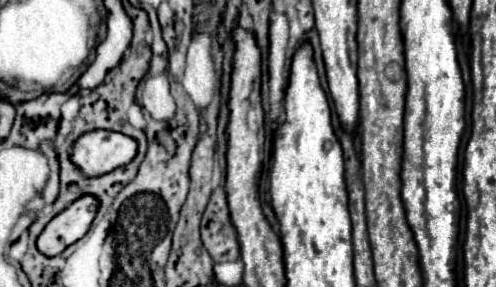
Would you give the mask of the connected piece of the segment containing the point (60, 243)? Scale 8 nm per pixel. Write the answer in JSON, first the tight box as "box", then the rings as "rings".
{"box":[37,195,97,257],"rings":[[[81,195],[65,211],[55,215],[37,239],[37,247],[41,249],[41,253],[53,257],[81,239],[89,231],[89,225],[97,215],[97,207],[97,197]]]}

